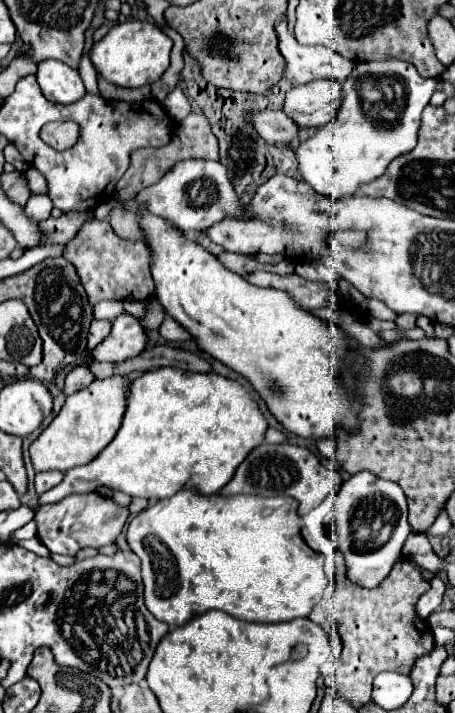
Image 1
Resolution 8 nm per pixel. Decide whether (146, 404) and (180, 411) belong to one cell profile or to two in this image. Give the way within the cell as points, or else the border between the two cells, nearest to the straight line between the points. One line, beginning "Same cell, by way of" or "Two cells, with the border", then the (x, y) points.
Same cell, by way of (163, 400)

